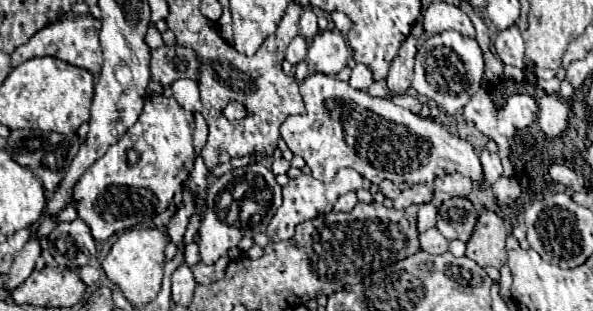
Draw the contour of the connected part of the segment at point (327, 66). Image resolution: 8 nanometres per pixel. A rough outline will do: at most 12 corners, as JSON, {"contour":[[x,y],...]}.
{"contour":[[337,29],[313,37],[305,63],[337,75],[349,51]]}

